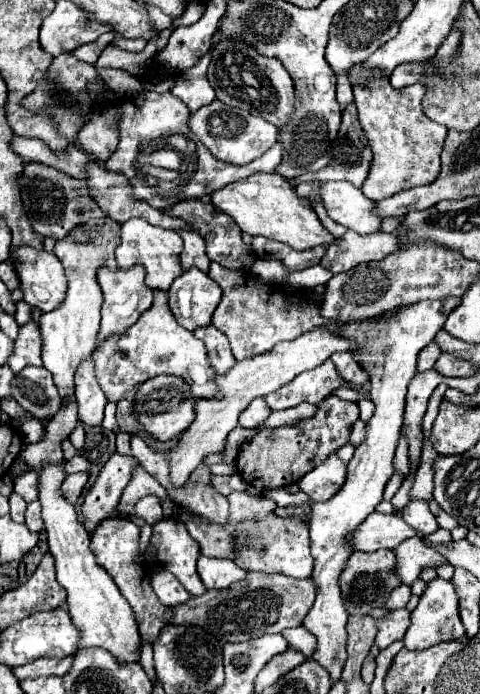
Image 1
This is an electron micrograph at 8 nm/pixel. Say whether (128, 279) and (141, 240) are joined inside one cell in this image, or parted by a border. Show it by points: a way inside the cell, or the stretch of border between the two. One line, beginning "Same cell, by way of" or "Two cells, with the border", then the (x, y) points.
Two cells, with the border (117, 267), (122, 267), (123, 269), (130, 269), (135, 265), (142, 265), (146, 269), (145, 283), (150, 288), (155, 289)

